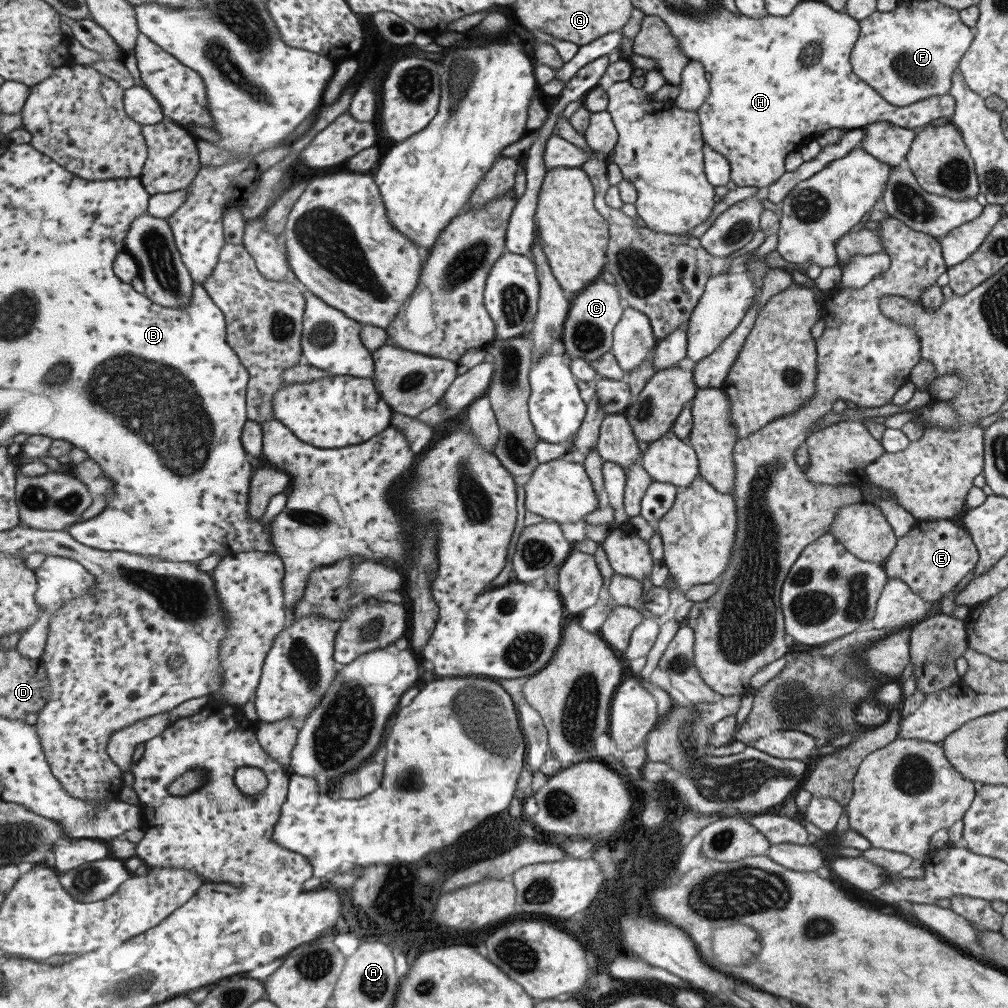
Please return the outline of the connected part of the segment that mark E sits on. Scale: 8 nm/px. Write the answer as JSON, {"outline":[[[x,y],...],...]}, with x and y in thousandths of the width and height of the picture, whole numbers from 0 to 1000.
{"outline":[[[909,516],[889,541],[875,563],[880,573],[893,573],[919,596],[933,596],[949,577],[960,574],[970,558],[970,546],[962,530],[940,516]]]}

